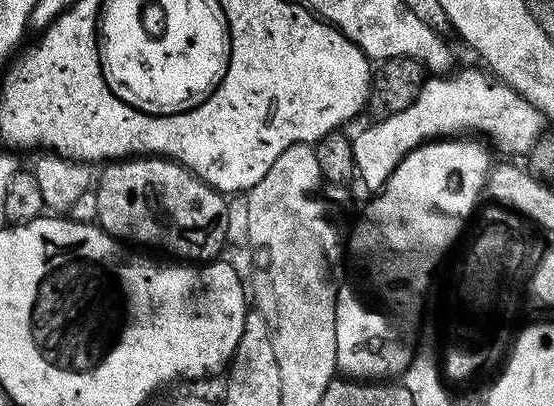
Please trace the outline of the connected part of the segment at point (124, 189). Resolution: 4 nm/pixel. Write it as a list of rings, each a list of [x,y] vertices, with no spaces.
[[[140,156],[138,158],[128,158],[126,160],[117,160],[107,162],[102,165],[103,173],[98,173],[97,183],[93,191],[97,196],[97,214],[96,221],[99,227],[104,228],[108,234],[114,236],[120,242],[131,242],[127,240],[136,240],[139,244],[144,244],[147,248],[164,248],[168,252],[168,257],[178,258],[183,262],[210,262],[220,255],[219,252],[227,244],[226,227],[228,225],[229,210],[227,209],[228,197],[219,192],[216,188],[211,188],[200,176],[195,176],[186,168],[184,164],[179,164],[175,160],[168,160],[165,156]]]

